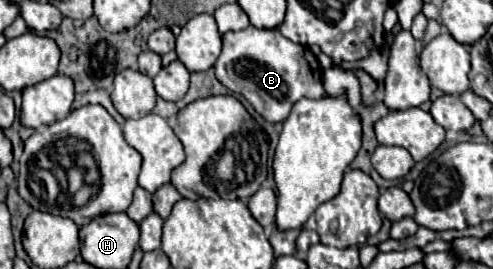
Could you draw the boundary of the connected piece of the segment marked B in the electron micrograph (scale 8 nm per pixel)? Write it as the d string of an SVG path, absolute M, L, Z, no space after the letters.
M247 26L239 32L223 34L223 50L215 62L215 76L225 88L247 98L255 112L273 124L285 122L297 100L325 96L317 58L309 48L281 36L277 28L259 30Z

